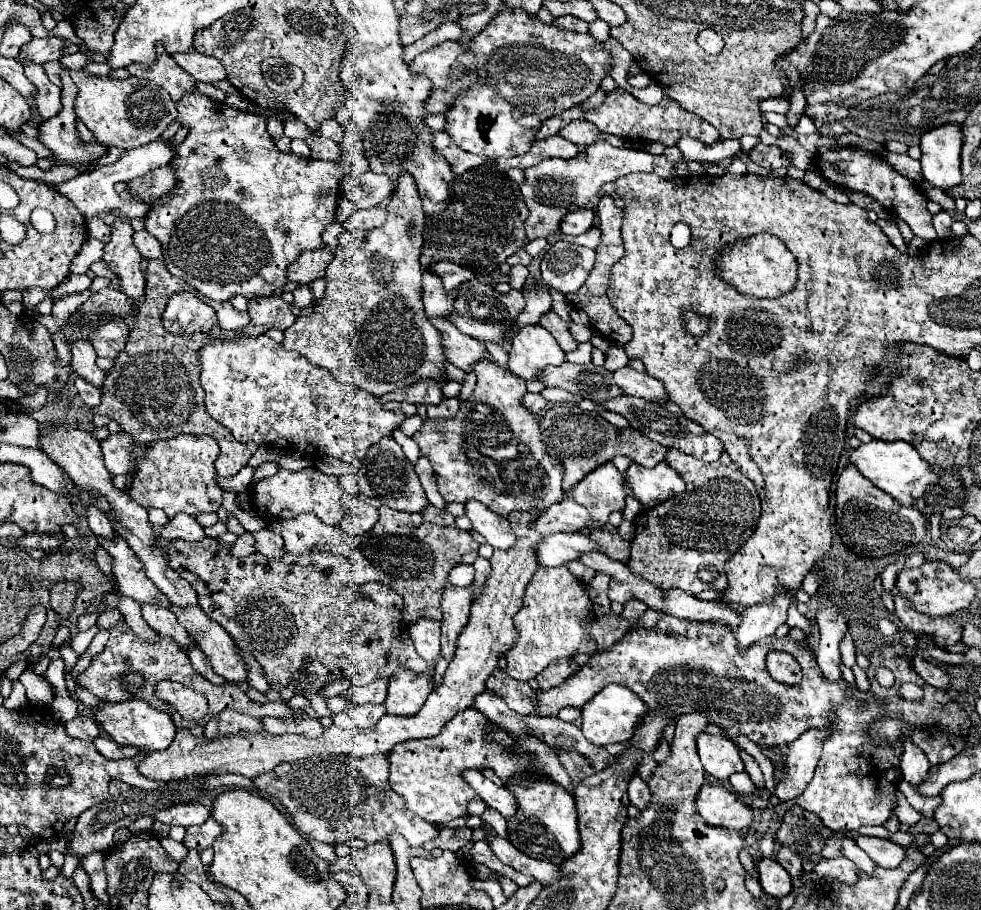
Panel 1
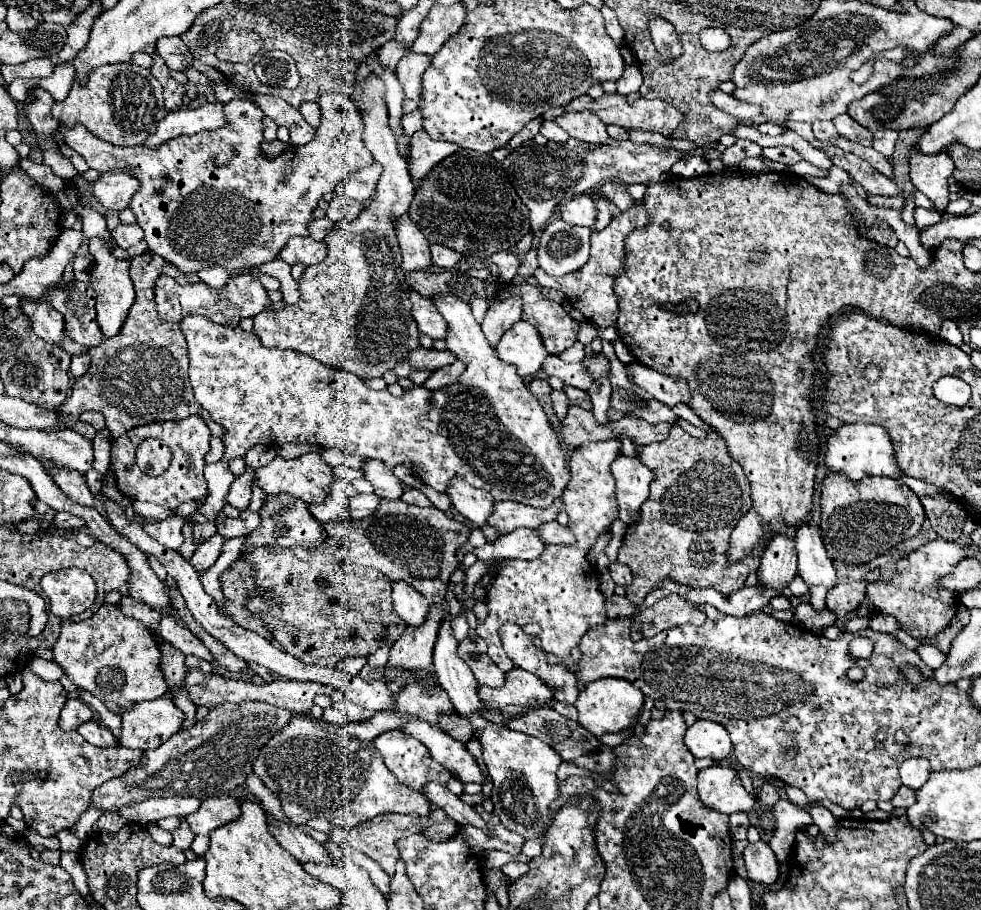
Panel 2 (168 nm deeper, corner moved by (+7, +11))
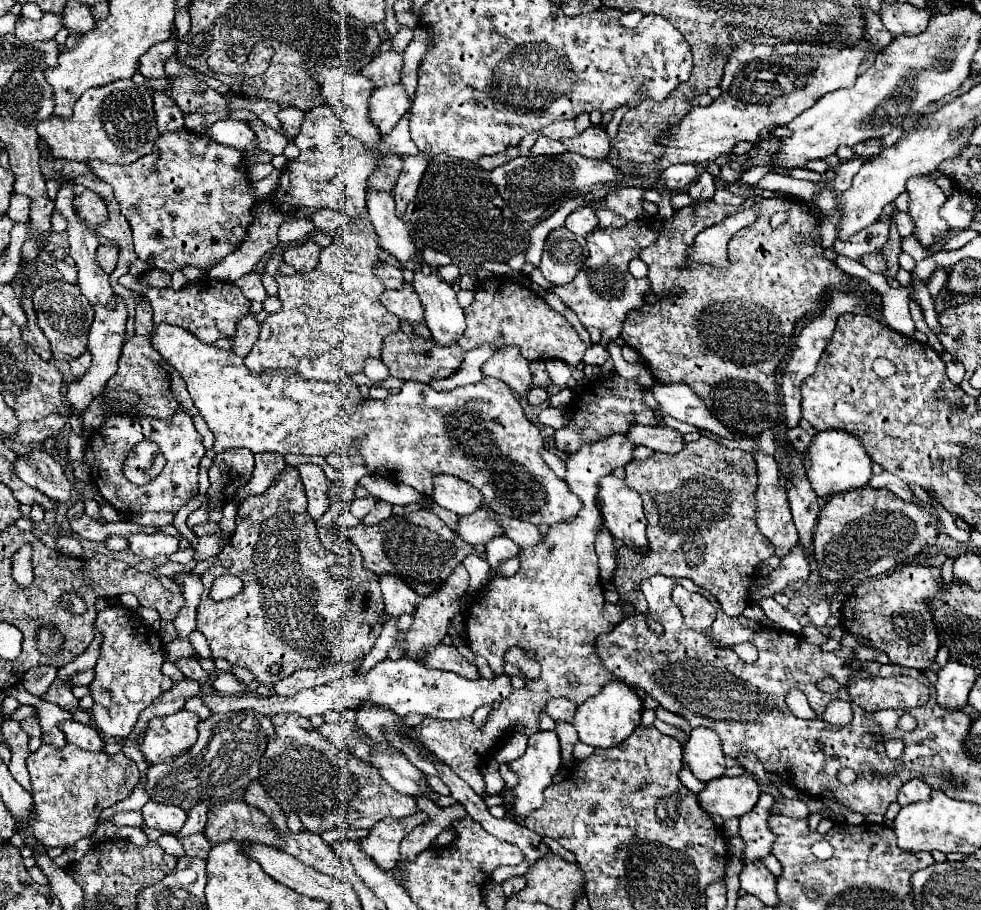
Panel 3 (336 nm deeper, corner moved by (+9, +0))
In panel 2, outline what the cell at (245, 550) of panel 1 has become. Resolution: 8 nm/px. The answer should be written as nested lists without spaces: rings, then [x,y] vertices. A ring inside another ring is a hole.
[[[217,533],[217,535],[213,535],[211,539],[207,539],[205,543],[201,543],[197,547],[197,551],[193,553],[193,557],[189,561],[195,565],[195,569],[199,573],[207,571],[217,561],[217,557],[221,555],[221,549],[223,549],[225,541],[227,541],[227,537],[223,537],[223,535]]]

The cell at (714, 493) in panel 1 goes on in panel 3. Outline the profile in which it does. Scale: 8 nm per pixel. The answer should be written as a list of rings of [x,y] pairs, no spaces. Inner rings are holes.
[[[701,436],[697,442],[685,444],[685,450],[681,450],[679,454],[673,454],[673,456],[671,456],[671,454],[659,454],[659,452],[655,452],[655,454],[653,454],[651,458],[647,458],[647,460],[633,460],[631,464],[625,466],[625,484],[627,484],[631,490],[635,490],[635,492],[643,498],[643,508],[645,508],[645,516],[647,516],[649,552],[637,554],[635,550],[629,550],[629,548],[617,552],[619,568],[617,568],[617,572],[615,572],[615,588],[617,588],[619,596],[625,598],[625,600],[629,600],[629,602],[635,606],[637,612],[643,612],[643,610],[645,610],[645,608],[643,608],[643,594],[641,594],[641,590],[639,590],[639,582],[641,582],[643,578],[651,578],[651,576],[655,576],[655,574],[663,574],[663,576],[689,576],[697,586],[709,590],[709,592],[719,600],[719,604],[721,604],[721,608],[723,608],[723,612],[725,612],[727,616],[739,616],[739,614],[745,610],[747,602],[749,602],[747,596],[749,596],[749,590],[751,590],[751,584],[753,584],[753,570],[755,570],[755,574],[757,574],[757,566],[759,566],[763,560],[767,560],[769,556],[773,556],[773,552],[775,552],[773,544],[755,528],[755,504],[753,504],[753,500],[755,500],[755,488],[757,488],[757,470],[755,470],[755,460],[753,460],[753,456],[751,456],[749,452],[745,452],[745,450],[729,450],[729,448],[725,448],[725,446],[717,444],[717,442],[711,442],[709,438]]]

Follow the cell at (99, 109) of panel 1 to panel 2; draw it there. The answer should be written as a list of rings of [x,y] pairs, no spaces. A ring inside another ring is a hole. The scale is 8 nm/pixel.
[[[113,63],[113,65],[101,65],[101,67],[93,69],[87,75],[87,83],[85,85],[79,79],[73,81],[67,99],[55,101],[55,105],[53,105],[53,117],[59,123],[65,123],[69,127],[73,127],[75,123],[81,123],[95,137],[111,141],[115,145],[123,145],[123,147],[135,147],[135,145],[139,145],[149,133],[153,133],[153,129],[157,129],[157,123],[165,115],[167,115],[167,111],[165,111],[165,105],[163,105],[161,83],[151,75],[149,69],[137,67],[137,65],[131,65],[131,63]]]

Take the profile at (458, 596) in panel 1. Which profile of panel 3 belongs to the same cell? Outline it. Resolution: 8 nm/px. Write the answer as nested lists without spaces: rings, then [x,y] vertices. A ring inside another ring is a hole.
[[[537,732],[535,736],[529,738],[529,746],[525,756],[517,758],[517,762],[511,762],[509,768],[519,776],[519,784],[515,788],[511,788],[507,794],[503,794],[505,798],[505,808],[513,810],[513,820],[521,822],[527,812],[543,806],[543,790],[551,784],[557,768],[561,764],[561,754],[559,754],[559,738],[557,734],[551,732]]]

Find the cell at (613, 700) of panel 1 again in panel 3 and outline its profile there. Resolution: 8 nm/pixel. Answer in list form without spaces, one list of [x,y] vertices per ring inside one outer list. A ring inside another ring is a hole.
[[[615,680],[607,682],[597,696],[591,696],[581,706],[577,706],[573,726],[577,728],[581,742],[595,748],[611,748],[615,744],[621,744],[635,730],[635,726],[641,722],[641,712],[643,712],[643,702],[635,694],[635,690]]]

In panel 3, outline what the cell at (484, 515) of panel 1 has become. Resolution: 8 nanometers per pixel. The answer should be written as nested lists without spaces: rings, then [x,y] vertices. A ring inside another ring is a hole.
[[[435,474],[433,488],[433,500],[457,516],[475,512],[483,504],[483,496],[475,486],[451,474]]]

